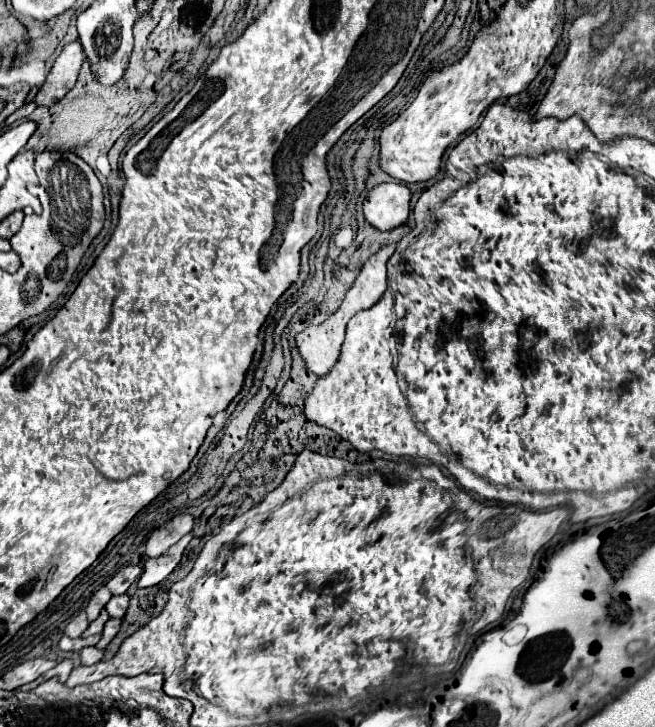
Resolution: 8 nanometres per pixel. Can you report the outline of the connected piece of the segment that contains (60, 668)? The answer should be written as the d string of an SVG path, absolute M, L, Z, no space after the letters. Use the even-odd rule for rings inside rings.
M63 660L63 662L59 662L59 664L53 668L53 676L57 676L61 682L65 682L65 680L69 678L71 670L73 670L73 662L71 662L71 660Z

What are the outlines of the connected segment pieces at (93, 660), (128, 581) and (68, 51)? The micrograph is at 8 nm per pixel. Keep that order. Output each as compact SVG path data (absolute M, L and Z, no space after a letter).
M89 646L89 648L83 648L83 650L81 650L81 662L87 664L87 666L101 662L103 656L105 656L105 652L99 650L99 648L95 648L95 646Z
M125 566L121 568L109 582L107 582L107 588L117 596L117 594L125 594L127 588L141 576L141 568L139 566Z
M79 42L67 44L63 48L63 52L57 56L47 80L37 90L35 104L37 106L53 106L55 102L59 102L75 86L75 80L77 80L83 60L85 58L83 58L81 44Z

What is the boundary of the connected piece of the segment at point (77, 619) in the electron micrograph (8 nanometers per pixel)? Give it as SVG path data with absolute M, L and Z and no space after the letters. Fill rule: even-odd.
M82 609L65 626L65 634L69 638L79 638L87 630L87 626L89 626L89 620L87 620L86 612Z

